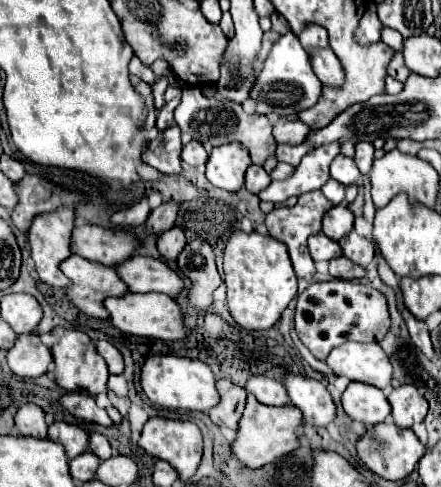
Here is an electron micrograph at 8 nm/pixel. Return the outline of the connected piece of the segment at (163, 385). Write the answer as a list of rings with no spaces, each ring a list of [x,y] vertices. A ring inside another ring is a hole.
[[[149,355],[141,365],[141,391],[147,399],[163,409],[183,411],[209,411],[219,403],[215,379],[209,367],[201,361],[177,357],[177,355]]]

